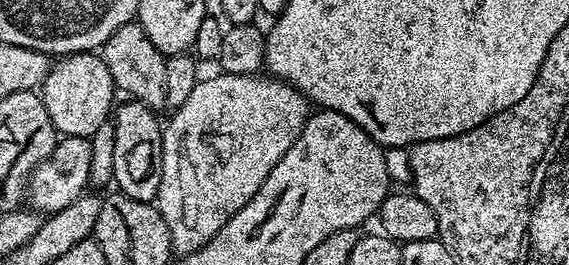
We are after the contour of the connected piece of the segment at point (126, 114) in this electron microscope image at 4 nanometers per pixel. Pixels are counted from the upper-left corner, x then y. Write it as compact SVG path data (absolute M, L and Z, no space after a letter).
M125 100L125 103L116 107L111 121L115 126L115 152L114 152L114 172L113 182L116 189L122 194L131 196L131 200L140 202L154 201L161 179L161 131L163 129L162 119L157 119L158 115L150 106L143 105L142 102Z

